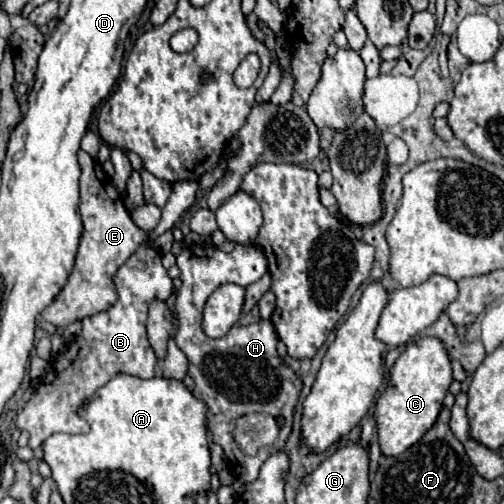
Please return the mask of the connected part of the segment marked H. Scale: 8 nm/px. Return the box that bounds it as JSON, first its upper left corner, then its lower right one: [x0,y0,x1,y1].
[174,244,302,484]

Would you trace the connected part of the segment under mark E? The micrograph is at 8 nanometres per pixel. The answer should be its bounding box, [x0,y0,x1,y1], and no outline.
[42,150,146,328]

